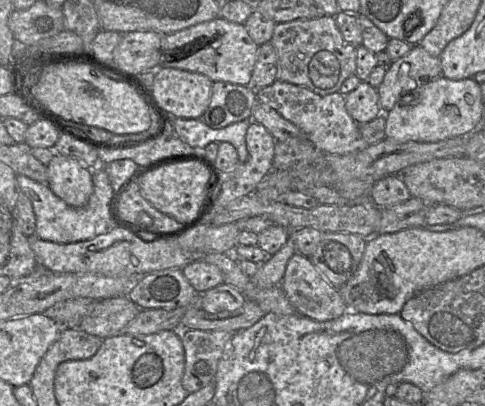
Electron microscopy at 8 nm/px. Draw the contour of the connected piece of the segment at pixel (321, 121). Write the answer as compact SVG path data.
M276 80L271 85L256 90L255 94L258 101L296 125L322 152L346 155L369 146L361 136L359 124L347 112L345 96L339 91L319 95L306 87Z

